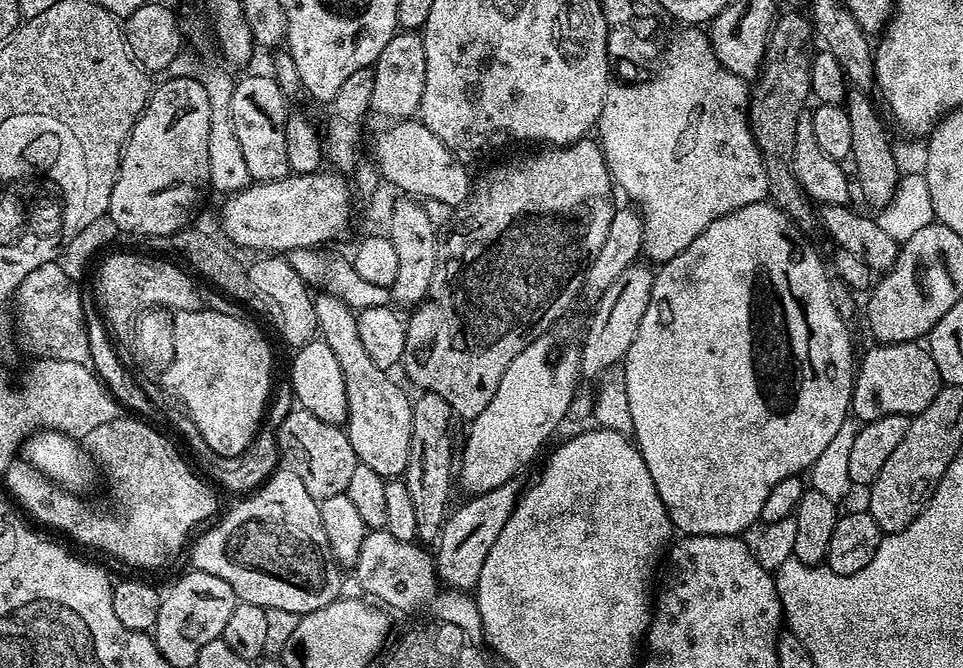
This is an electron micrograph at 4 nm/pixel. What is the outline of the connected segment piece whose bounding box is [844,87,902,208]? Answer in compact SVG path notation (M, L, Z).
M849 87L845 91L844 105L847 116L850 118L851 131L851 157L850 162L854 164L854 182L863 198L874 208L881 208L892 201L896 193L902 172L898 170L898 162L892 150L892 146L886 136L884 126L874 108L873 99L862 90Z

